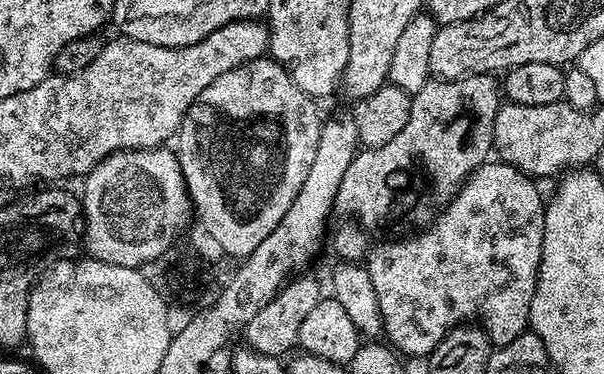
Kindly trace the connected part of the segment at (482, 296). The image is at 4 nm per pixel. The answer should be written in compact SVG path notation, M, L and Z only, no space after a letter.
M502 161L482 163L473 175L470 175L460 191L451 198L451 203L444 207L435 218L434 223L422 228L418 233L411 233L408 239L399 239L396 243L375 243L367 252L365 266L369 273L369 281L373 281L373 289L377 293L379 311L383 314L383 329L385 339L396 352L407 355L423 355L429 357L443 338L451 332L452 327L462 327L468 321L475 321L478 315L483 315L481 326L488 339L495 347L509 345L509 341L517 341L523 332L528 330L531 321L531 306L533 293L537 285L537 273L541 265L541 241L545 237L545 195L539 192L539 187L532 176L519 171L513 165Z

